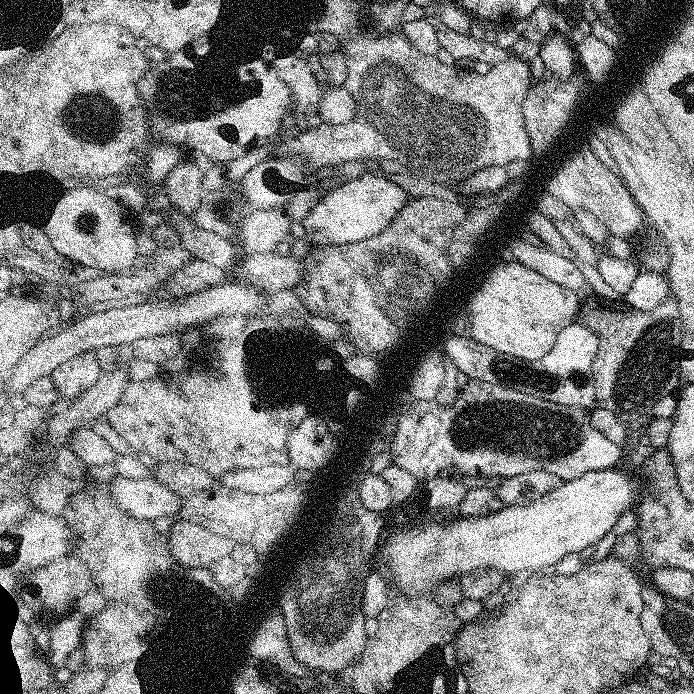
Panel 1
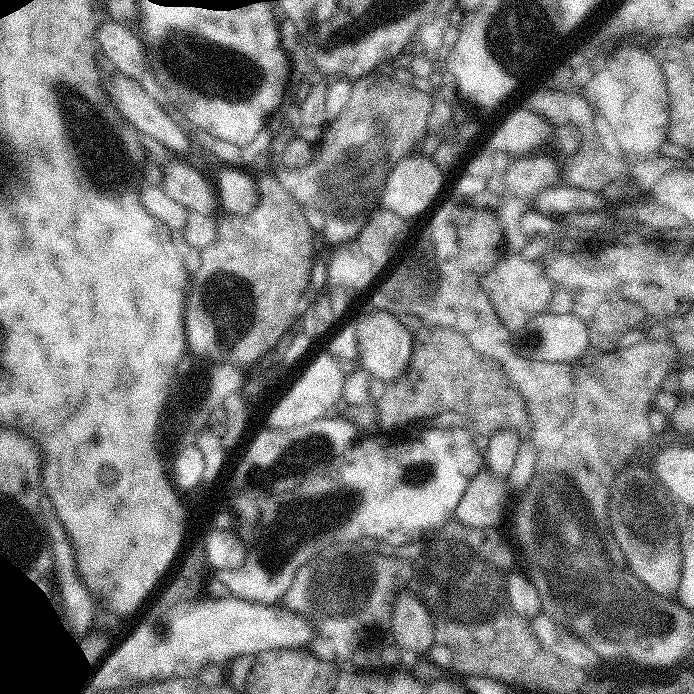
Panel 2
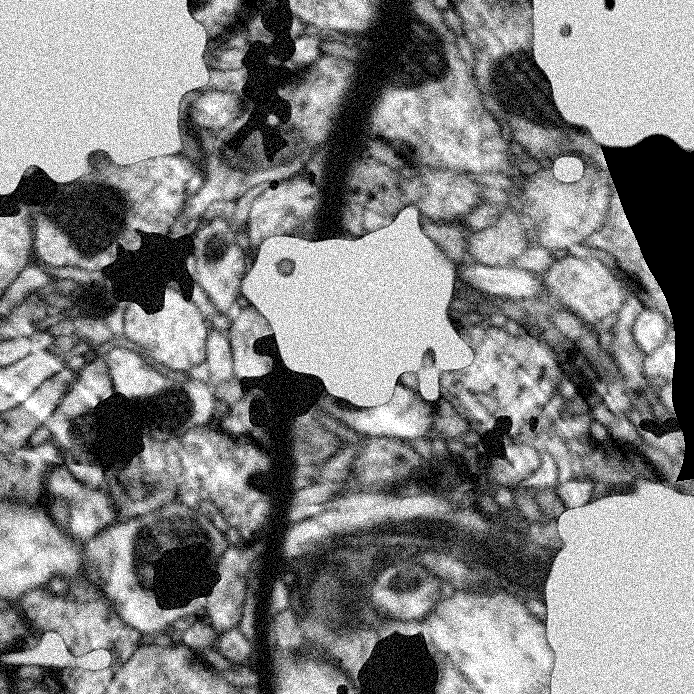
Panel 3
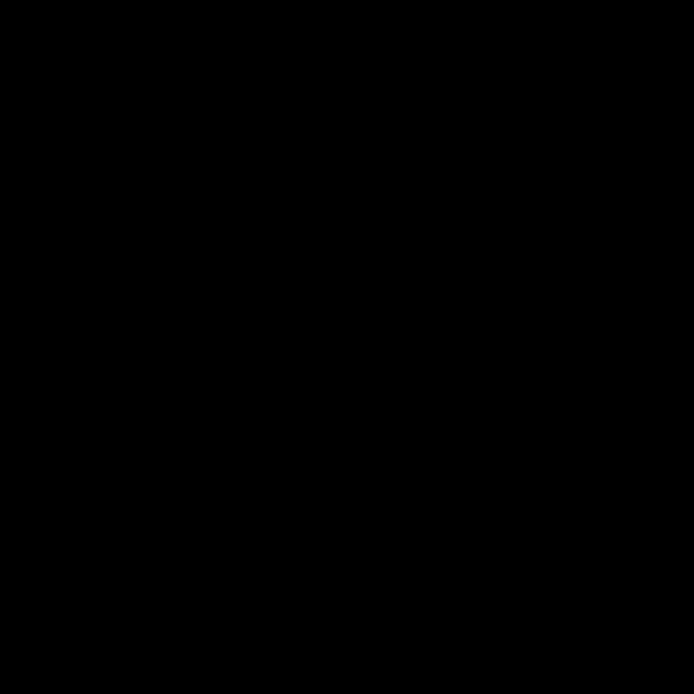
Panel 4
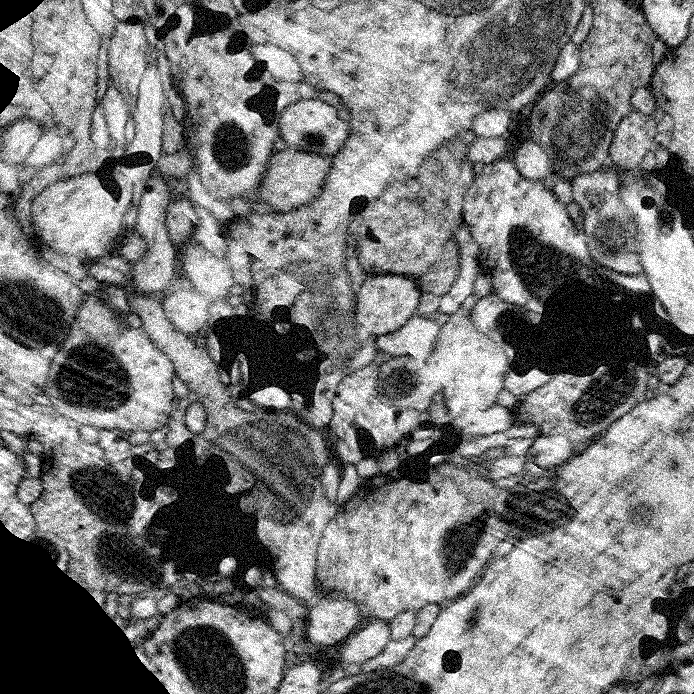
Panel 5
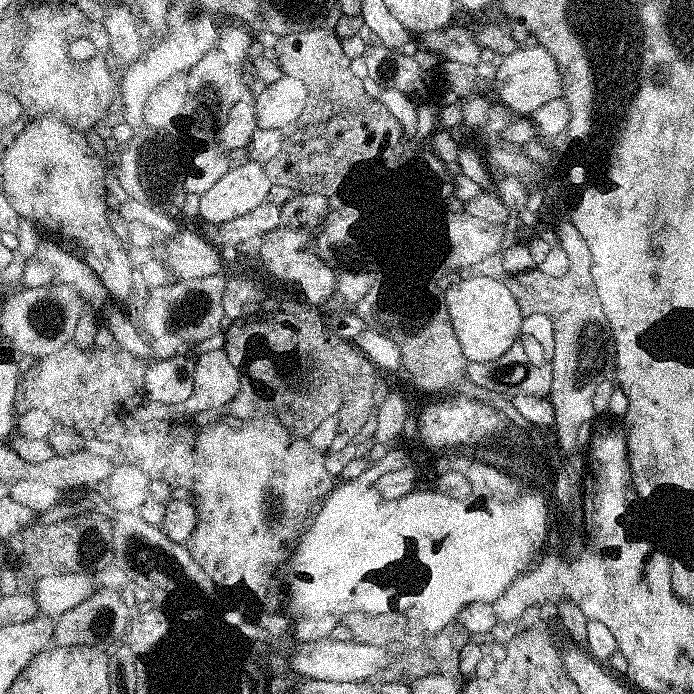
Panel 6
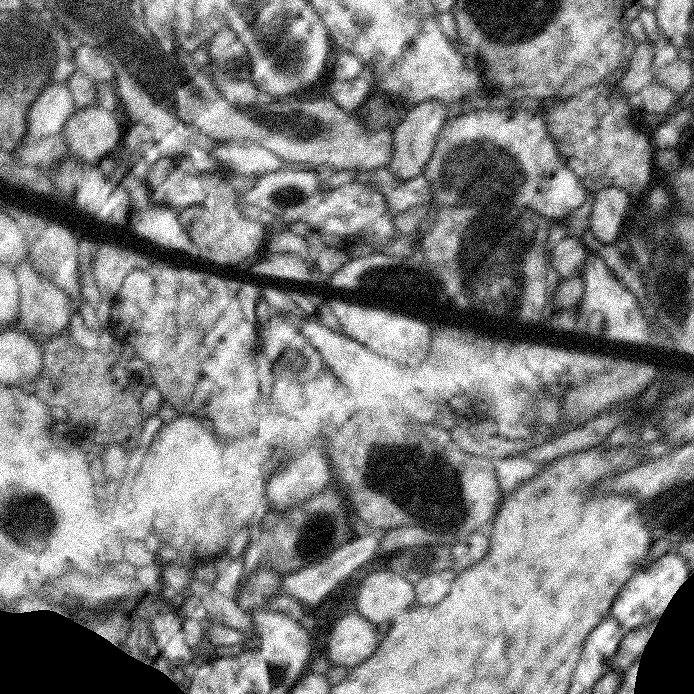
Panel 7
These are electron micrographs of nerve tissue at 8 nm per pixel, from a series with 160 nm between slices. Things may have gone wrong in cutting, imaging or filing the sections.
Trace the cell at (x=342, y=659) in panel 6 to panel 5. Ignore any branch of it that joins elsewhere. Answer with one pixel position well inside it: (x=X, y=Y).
(x=417, y=75)

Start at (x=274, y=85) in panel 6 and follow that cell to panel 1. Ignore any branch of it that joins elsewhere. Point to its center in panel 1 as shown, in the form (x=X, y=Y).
(x=338, y=108)

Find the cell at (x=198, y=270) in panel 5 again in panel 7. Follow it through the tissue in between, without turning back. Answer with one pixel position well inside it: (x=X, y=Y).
(x=42, y=309)

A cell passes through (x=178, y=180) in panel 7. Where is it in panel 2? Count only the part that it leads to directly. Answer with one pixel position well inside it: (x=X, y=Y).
(x=503, y=449)

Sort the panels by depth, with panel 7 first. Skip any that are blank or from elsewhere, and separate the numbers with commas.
7, 3, 2, 5, 1, 6

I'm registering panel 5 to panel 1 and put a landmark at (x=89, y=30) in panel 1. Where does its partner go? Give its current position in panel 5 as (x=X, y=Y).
(x=8, y=390)

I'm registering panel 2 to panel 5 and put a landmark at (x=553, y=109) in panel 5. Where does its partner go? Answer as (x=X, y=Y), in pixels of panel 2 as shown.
(x=486, y=566)

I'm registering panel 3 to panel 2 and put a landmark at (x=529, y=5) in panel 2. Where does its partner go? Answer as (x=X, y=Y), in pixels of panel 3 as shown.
(x=427, y=27)

